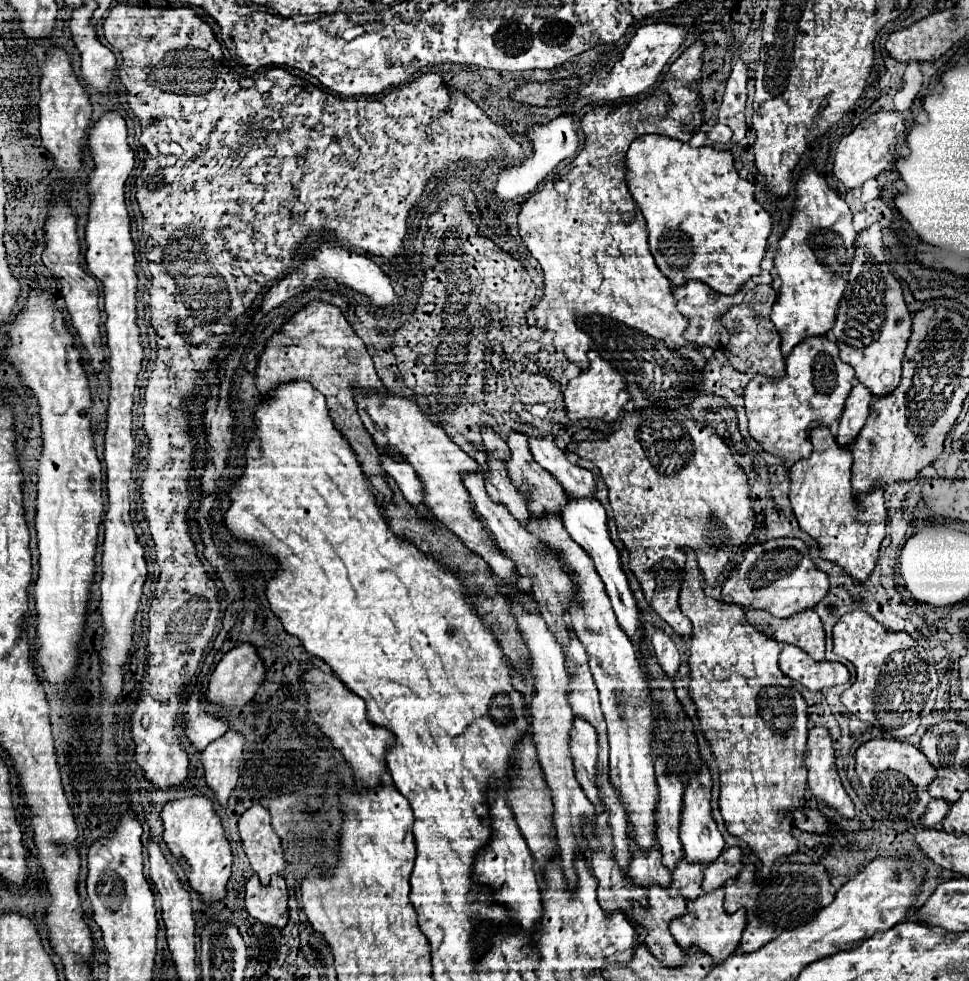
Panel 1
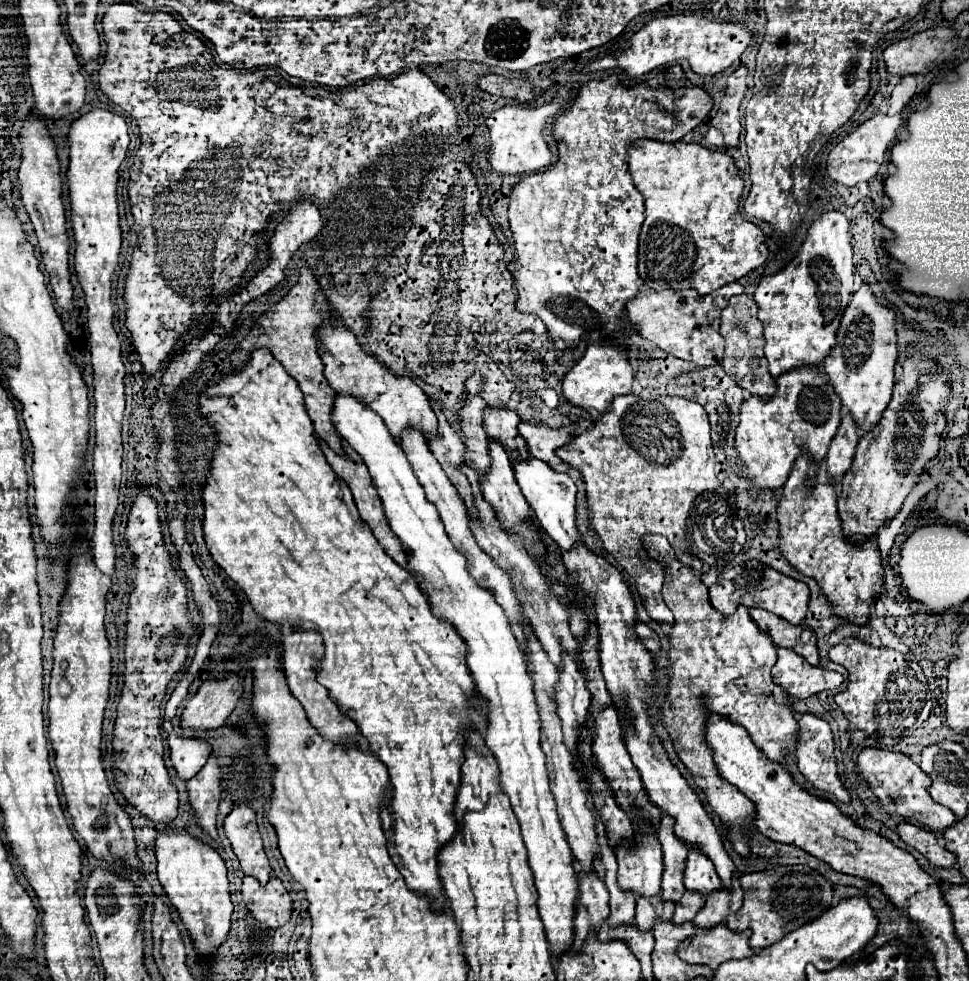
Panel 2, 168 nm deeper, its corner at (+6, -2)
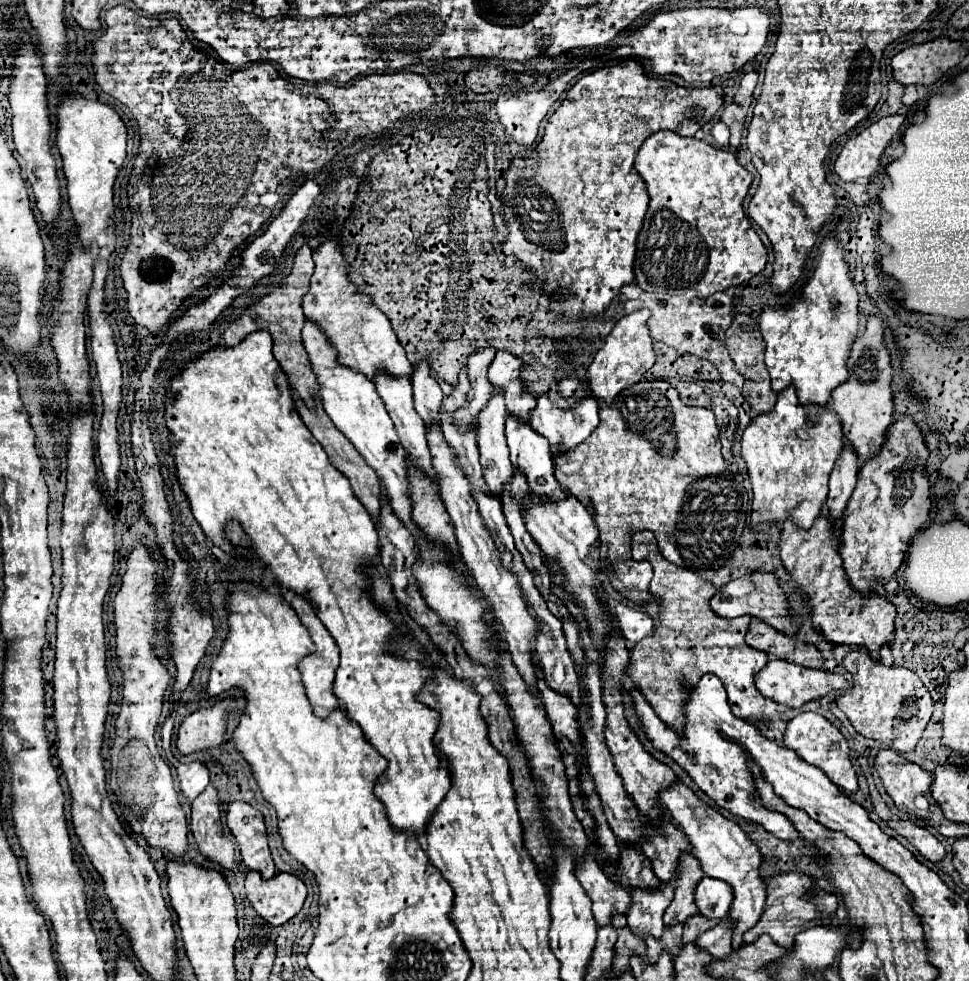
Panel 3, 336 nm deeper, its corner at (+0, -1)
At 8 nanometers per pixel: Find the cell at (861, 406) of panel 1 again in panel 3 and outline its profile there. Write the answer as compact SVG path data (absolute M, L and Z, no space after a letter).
M845 443L841 455L837 457L837 463L831 471L829 479L829 497L827 497L827 511L835 523L839 523L843 509L855 489L859 473L859 459L857 453L853 453L853 445Z

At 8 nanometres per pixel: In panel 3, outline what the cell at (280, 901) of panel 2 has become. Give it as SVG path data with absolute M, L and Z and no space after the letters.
M249 871L245 877L245 893L253 909L271 925L283 925L295 917L307 897L303 881L291 873L277 873L265 881L257 871Z

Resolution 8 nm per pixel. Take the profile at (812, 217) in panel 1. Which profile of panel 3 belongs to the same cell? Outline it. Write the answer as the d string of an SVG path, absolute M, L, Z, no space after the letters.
M829 233L825 235L825 239L819 245L819 255L815 259L813 265L813 275L809 277L809 281L803 287L803 293L799 299L791 299L787 305L779 305L779 307L767 307L761 317L759 317L759 331L765 339L765 367L771 375L771 387L779 393L781 389L785 389L787 385L795 385L797 387L797 395L801 403L815 403L815 405L825 405L831 397L831 391L845 383L849 373L845 367L845 361L849 357L849 347L853 343L853 339L857 337L859 331L859 319L861 313L857 309L857 289L855 283L849 275L849 265L845 261L845 247L839 241L837 233Z

